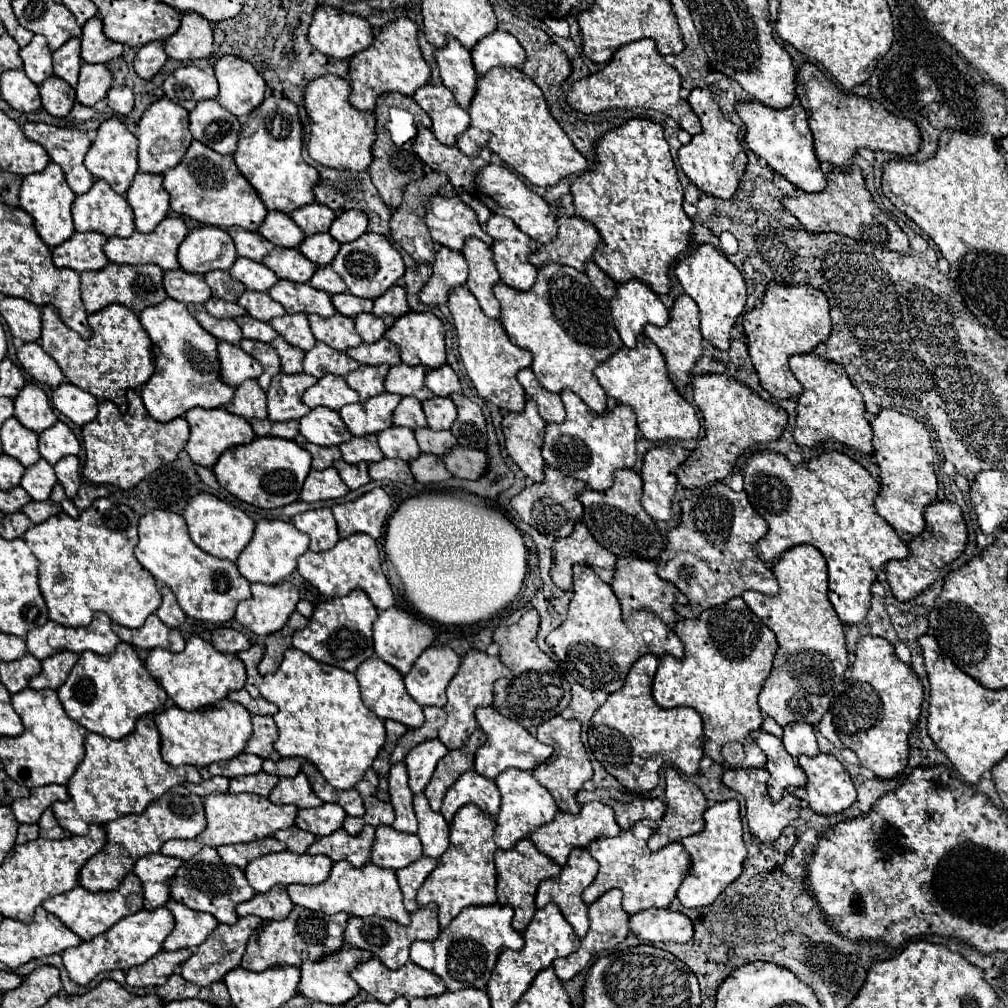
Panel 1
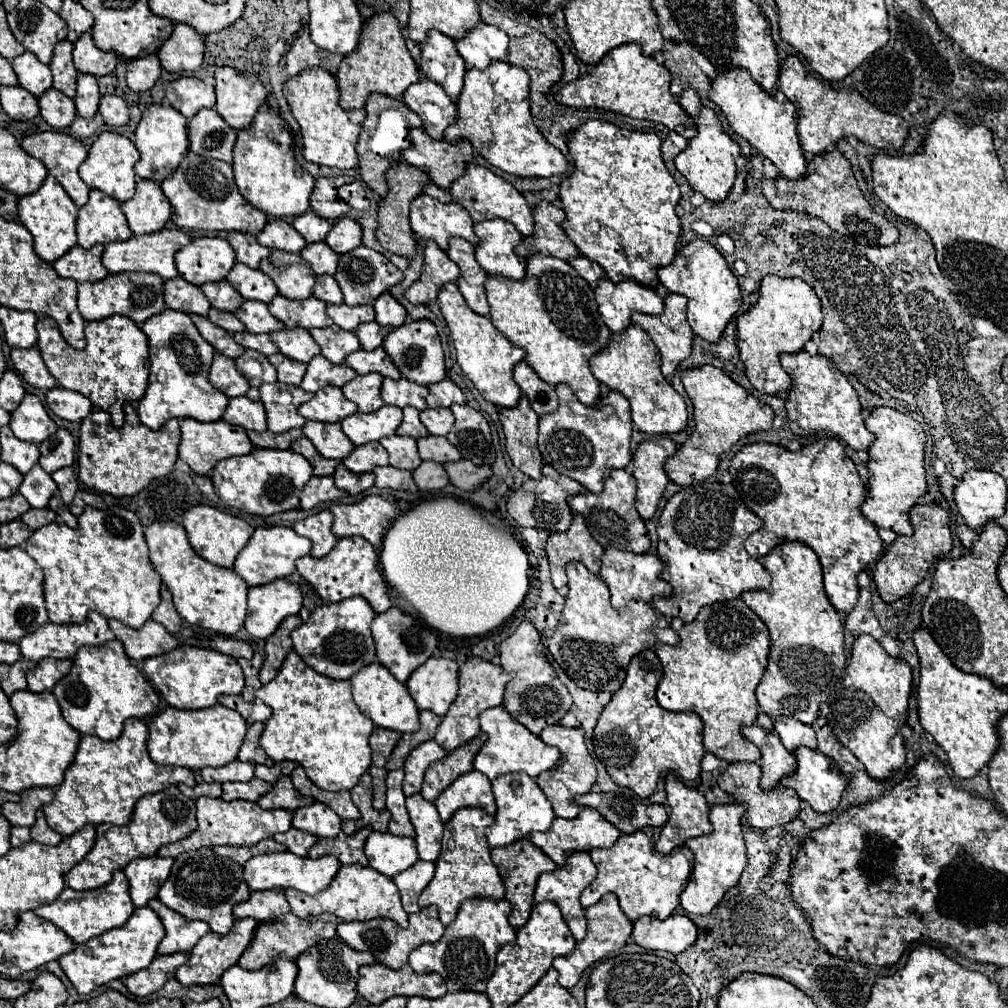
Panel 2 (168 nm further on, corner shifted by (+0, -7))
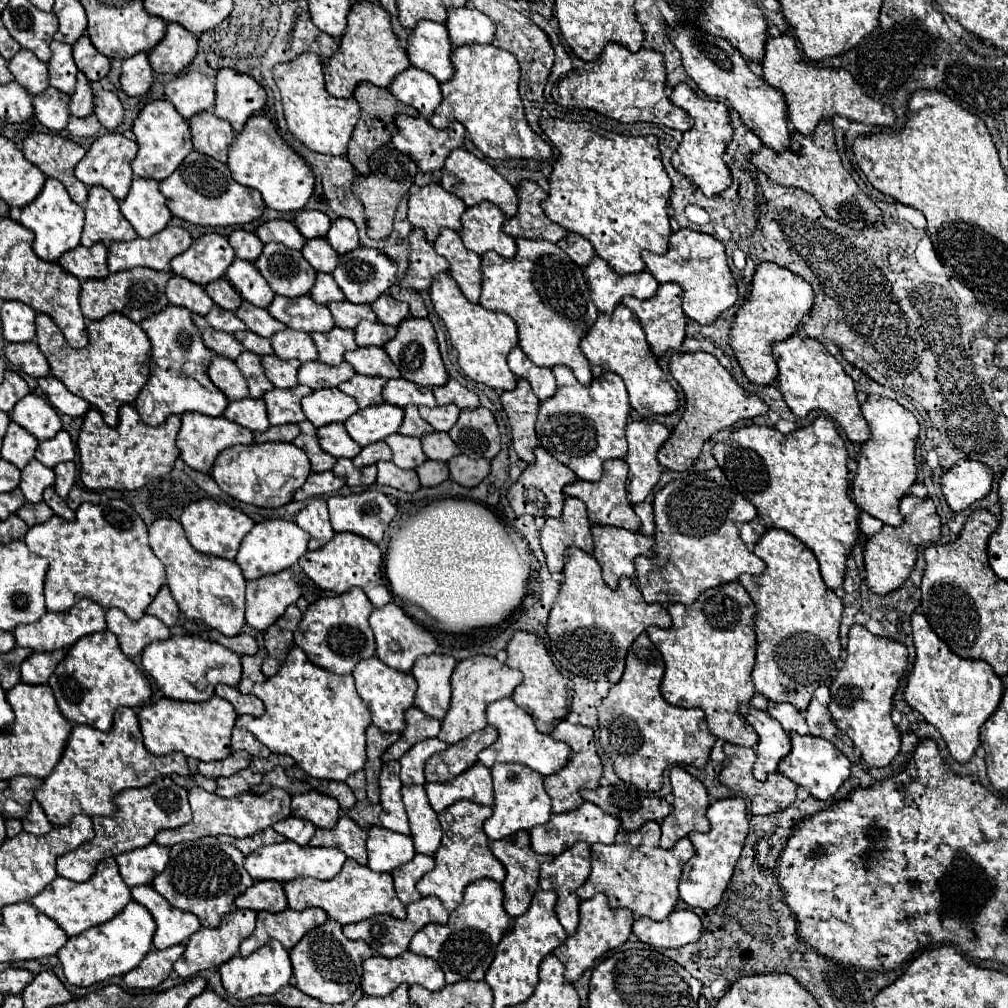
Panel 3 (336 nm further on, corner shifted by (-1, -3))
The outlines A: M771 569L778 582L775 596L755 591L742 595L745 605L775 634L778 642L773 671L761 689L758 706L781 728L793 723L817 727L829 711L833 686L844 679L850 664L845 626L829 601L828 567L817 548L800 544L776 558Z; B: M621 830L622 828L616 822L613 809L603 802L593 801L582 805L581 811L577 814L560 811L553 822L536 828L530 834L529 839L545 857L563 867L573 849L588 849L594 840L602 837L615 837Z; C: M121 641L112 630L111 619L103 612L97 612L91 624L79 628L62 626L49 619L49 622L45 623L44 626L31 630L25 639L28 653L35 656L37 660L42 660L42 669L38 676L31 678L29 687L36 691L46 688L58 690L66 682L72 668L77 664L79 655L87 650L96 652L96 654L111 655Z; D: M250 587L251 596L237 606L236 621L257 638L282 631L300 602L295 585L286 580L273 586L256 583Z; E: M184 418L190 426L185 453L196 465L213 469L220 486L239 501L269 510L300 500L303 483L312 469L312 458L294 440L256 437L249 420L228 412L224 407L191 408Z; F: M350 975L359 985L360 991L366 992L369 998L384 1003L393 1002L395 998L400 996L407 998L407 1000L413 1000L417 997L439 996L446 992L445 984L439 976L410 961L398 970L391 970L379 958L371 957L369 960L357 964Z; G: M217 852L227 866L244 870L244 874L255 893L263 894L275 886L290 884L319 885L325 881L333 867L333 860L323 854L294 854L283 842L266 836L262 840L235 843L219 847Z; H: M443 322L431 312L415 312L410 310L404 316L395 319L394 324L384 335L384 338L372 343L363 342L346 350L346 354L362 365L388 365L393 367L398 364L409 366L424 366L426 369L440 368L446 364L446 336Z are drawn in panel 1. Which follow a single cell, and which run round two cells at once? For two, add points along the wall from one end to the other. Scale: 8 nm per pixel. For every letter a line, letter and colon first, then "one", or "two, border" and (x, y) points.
A: one
B: one
C: two, border (78, 655), (72, 651), (58, 651), (42, 660)
D: one
E: two, border (256, 437), (246, 443), (229, 447), (216, 460), (212, 466), (213, 468)
F: one
G: two, border (285, 850), (255, 857), (244, 870)
H: two, border (384, 337), (389, 339), (398, 348), (402, 362)

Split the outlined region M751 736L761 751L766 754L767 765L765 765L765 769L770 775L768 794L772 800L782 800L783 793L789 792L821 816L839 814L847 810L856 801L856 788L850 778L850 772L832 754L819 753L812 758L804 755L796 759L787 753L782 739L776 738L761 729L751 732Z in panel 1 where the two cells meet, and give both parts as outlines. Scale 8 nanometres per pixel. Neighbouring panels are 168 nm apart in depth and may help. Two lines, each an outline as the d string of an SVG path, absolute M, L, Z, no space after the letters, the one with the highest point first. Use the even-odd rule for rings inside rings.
M759 729L751 732L751 736L761 751L766 754L770 779L768 782L768 794L774 801L782 800L783 793L788 792L789 787L802 787L807 785L807 775L800 768L798 759L792 758L782 739L772 736Z
M822 754L809 758L801 756L798 758L800 768L807 775L807 785L802 787L789 787L788 792L799 798L799 801L806 803L817 814L831 816L847 810L856 800L856 788L850 778L850 772L832 754Z

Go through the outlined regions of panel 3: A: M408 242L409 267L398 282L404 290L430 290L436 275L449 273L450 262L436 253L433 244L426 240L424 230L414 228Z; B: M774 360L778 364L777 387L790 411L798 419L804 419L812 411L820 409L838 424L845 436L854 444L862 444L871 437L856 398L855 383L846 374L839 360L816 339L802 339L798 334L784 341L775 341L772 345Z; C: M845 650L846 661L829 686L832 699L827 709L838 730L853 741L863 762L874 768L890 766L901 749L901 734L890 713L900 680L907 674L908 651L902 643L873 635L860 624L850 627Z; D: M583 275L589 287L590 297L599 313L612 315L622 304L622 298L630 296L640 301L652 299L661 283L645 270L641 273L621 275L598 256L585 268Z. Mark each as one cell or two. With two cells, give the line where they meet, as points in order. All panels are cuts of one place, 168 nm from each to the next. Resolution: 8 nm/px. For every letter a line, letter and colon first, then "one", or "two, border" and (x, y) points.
A: one
B: one
C: one
D: one

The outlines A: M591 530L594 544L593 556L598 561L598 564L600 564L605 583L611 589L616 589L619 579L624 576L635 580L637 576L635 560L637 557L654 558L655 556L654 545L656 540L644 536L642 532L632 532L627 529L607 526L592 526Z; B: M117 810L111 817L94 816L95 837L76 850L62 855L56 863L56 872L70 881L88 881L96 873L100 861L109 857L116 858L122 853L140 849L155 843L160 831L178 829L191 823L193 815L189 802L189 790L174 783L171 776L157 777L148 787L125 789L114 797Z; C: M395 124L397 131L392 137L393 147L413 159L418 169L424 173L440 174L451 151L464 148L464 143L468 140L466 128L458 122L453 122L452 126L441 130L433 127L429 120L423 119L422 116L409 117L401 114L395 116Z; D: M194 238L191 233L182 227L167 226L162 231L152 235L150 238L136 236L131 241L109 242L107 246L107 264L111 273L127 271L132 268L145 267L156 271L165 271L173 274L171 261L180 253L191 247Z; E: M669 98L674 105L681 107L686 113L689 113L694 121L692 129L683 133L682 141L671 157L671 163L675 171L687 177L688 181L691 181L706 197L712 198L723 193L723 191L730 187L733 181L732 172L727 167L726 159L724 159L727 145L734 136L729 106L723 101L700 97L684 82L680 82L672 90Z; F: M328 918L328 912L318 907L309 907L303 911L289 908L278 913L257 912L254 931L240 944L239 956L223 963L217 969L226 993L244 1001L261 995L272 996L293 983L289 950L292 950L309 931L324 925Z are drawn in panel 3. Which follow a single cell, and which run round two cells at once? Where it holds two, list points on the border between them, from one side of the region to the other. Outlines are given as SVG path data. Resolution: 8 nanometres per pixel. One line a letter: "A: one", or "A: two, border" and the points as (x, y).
A: one
B: one
C: one
D: one
E: one
F: two, border (288, 950), (277, 940), (273, 939), (246, 956), (239, 956)

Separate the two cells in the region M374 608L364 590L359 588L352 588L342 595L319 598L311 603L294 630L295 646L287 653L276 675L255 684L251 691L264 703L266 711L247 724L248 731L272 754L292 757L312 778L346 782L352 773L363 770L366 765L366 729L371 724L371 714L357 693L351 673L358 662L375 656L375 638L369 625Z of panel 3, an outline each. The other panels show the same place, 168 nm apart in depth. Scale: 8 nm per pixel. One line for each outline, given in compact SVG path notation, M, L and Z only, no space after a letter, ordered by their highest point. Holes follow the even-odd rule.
M359 588L342 595L319 598L308 606L294 630L295 646L304 651L312 664L322 669L336 675L351 674L358 662L375 656L375 638L369 625L374 608L364 590Z
M292 646L289 653L287 653L286 660L280 666L280 669L277 671L276 675L266 678L264 682L255 684L254 688L251 691L251 694L256 695L262 703L264 703L266 711L264 715L259 718L253 718L249 724L247 724L247 729L262 743L266 746L272 754L285 754L292 757L296 764L303 769L307 775L312 778L328 781L339 781L346 782L349 776L352 776L352 773L357 773L357 771L363 770L366 765L367 751L366 751L366 729L371 724L371 714L368 710L368 707L362 701L357 689L355 687L355 680L352 677L352 674L345 675L336 675L336 673L331 673L322 667L318 667L306 657L304 651L298 646Z

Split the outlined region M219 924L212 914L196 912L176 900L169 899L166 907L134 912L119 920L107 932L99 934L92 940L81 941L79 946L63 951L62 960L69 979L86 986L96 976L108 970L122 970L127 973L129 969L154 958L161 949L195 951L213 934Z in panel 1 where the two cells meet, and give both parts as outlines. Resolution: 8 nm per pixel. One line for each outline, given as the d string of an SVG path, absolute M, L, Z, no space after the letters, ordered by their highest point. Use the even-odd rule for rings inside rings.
M169 899L166 908L171 911L175 922L173 931L163 942L163 949L167 951L195 951L220 924L212 914L196 912L176 900Z
M166 907L139 910L122 918L107 932L99 934L92 940L81 941L79 946L61 953L69 979L76 984L86 986L96 976L108 970L122 970L127 973L129 969L148 962L163 949L163 942L173 931L174 925L174 917Z

